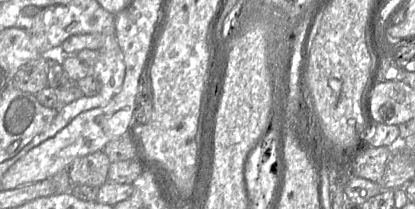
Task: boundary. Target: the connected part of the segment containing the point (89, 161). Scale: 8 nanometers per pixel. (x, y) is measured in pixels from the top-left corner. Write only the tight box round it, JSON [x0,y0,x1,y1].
[69,150,110,187]

